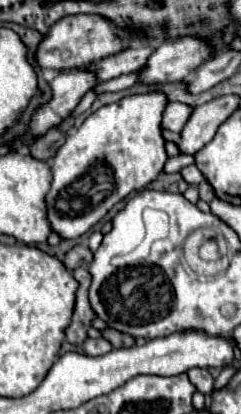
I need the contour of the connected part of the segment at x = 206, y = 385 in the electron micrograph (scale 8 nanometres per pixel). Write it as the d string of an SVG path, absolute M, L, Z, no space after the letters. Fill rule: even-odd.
M206 368L188 370L188 378L196 386L196 390L202 394L210 394L214 390L214 378L210 376L210 372Z

